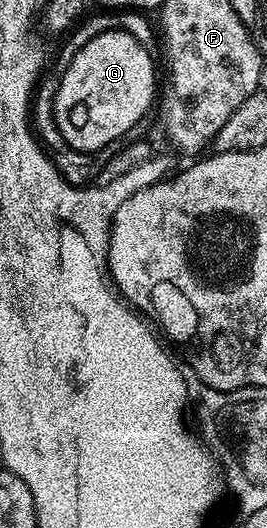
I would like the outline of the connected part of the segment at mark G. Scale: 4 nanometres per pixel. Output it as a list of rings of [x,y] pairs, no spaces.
[[[114,30],[91,38],[91,42],[87,42],[87,46],[83,46],[83,50],[75,54],[71,66],[67,66],[59,82],[59,90],[53,99],[57,129],[63,134],[68,147],[82,153],[99,151],[108,143],[118,140],[121,135],[129,134],[135,122],[150,115],[153,91],[157,88],[157,72],[153,69],[149,51],[146,45],[141,44],[131,34]]]

